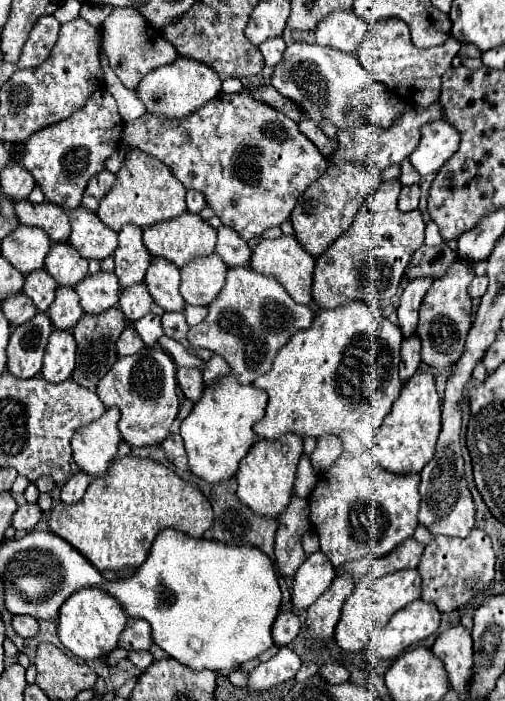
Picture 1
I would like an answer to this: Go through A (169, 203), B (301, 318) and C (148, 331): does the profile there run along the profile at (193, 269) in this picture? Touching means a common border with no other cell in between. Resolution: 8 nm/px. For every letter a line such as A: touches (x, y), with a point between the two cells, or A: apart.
A: apart
B: touches (217, 294)
C: apart

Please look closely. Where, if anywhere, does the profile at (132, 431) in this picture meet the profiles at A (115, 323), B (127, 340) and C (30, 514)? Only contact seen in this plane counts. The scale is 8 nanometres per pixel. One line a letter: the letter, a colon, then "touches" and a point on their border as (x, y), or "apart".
A: touches (105, 374)
B: touches (131, 354)
C: apart

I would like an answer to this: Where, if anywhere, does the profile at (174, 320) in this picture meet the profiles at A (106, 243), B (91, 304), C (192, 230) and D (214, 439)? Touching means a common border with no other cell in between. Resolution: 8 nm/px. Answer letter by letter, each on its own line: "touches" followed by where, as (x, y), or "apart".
A: apart
B: apart
C: apart
D: apart

